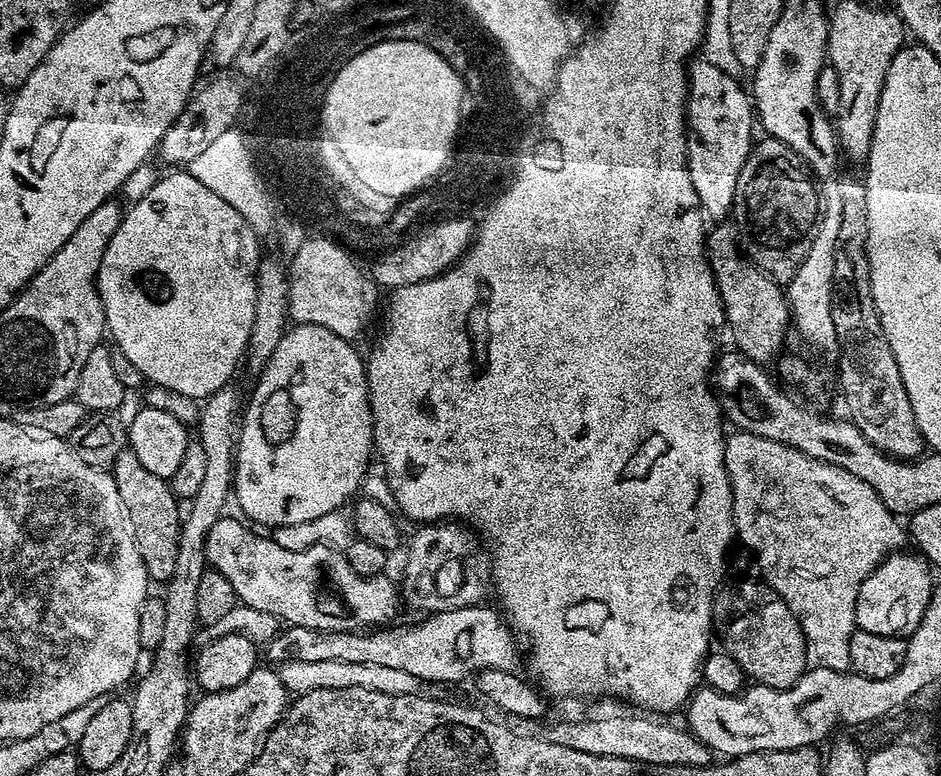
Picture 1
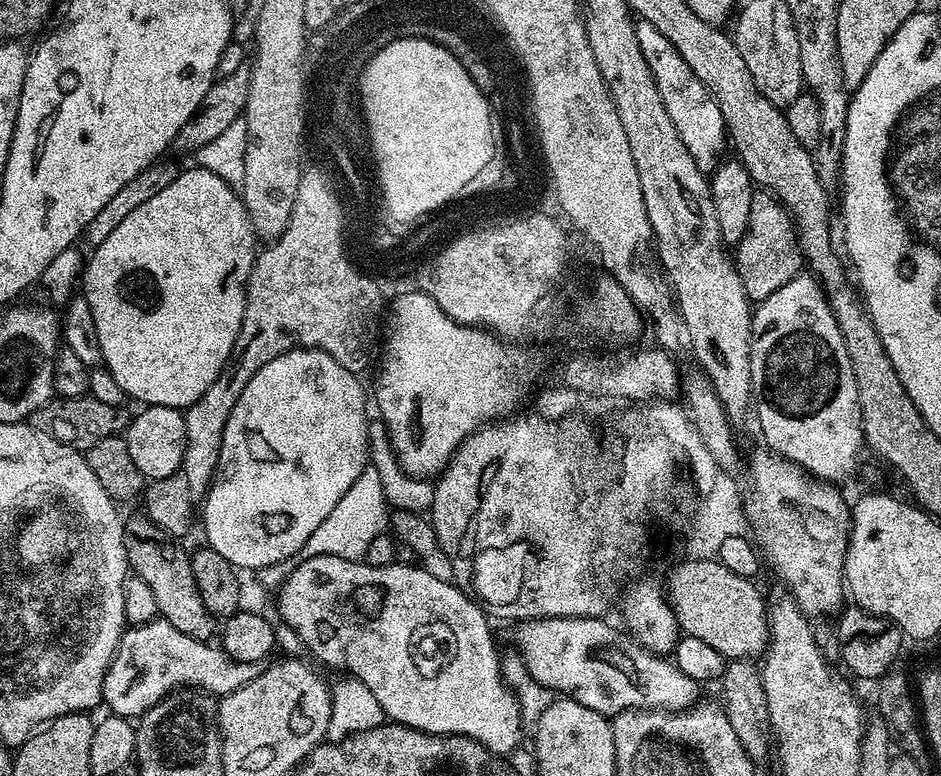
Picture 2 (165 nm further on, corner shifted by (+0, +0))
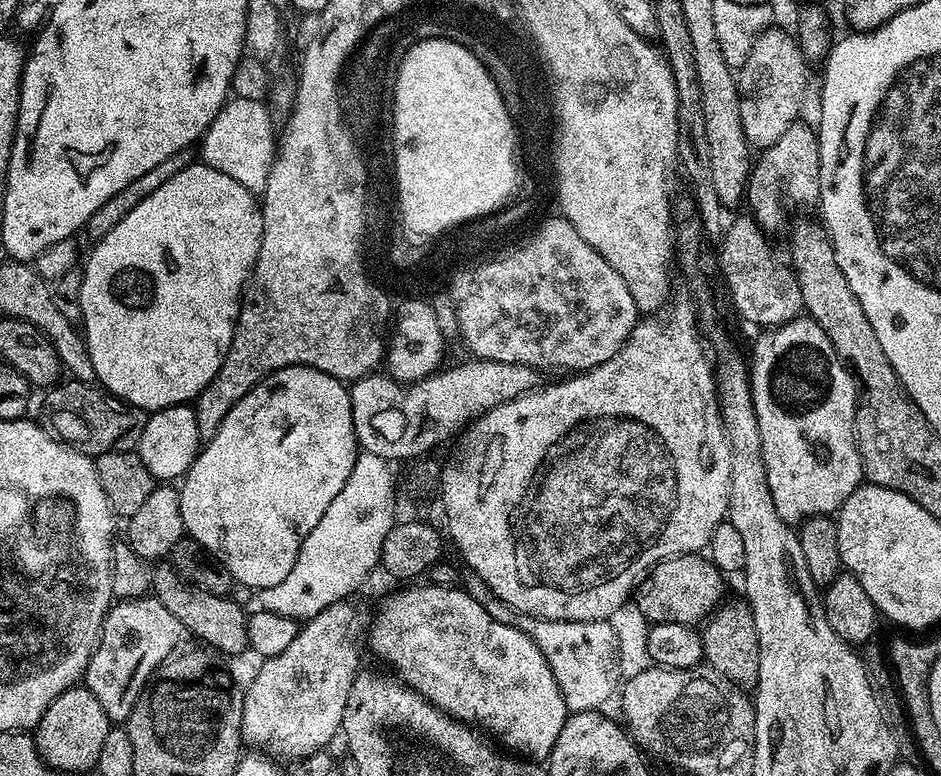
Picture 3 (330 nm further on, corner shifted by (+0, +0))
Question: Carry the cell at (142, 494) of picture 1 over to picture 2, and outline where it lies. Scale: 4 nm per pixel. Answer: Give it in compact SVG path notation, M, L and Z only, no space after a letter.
M139 514L126 524L127 539L124 541L126 550L128 551L129 569L138 578L142 578L142 582L146 582L146 586L150 586L150 591L154 593L154 599L158 601L159 619L170 622L170 626L174 626L174 630L182 630L182 634L190 634L190 638L211 641L213 638L212 631L217 631L217 621L212 616L210 610L206 610L203 605L202 595L195 582L195 575L192 573L192 561L189 553L184 553L179 548L179 543L164 542L168 544L159 544L156 540L151 540L154 535L152 521L147 515Z

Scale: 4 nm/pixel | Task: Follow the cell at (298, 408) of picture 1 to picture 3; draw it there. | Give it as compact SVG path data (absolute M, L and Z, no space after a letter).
M304 364L271 372L265 380L259 380L232 407L230 414L226 414L226 418L222 418L214 438L201 447L196 461L184 473L182 483L178 488L184 531L189 537L193 536L197 541L192 540L209 556L213 556L219 561L237 585L245 584L246 587L253 588L253 590L278 586L278 582L282 582L282 578L286 578L286 574L290 574L290 570L298 558L298 550L310 534L310 530L314 530L314 526L318 526L318 522L322 522L322 514L326 514L330 502L334 502L334 498L342 491L342 486L346 486L346 478L350 478L350 470L354 470L357 455L358 445L352 421L352 394L346 387L345 381L334 378L317 368L307 368Z

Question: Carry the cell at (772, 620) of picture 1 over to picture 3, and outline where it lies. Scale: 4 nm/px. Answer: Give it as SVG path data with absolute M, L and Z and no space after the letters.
M703 555L671 556L647 573L642 586L637 587L634 593L634 603L652 624L674 622L696 626L707 621L725 599L724 580L712 561Z

